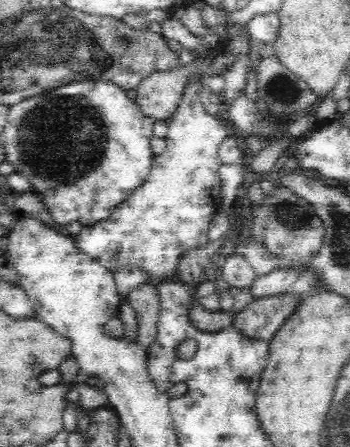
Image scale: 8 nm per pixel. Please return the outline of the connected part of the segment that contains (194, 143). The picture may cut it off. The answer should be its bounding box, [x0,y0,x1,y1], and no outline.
[76,73,228,281]

